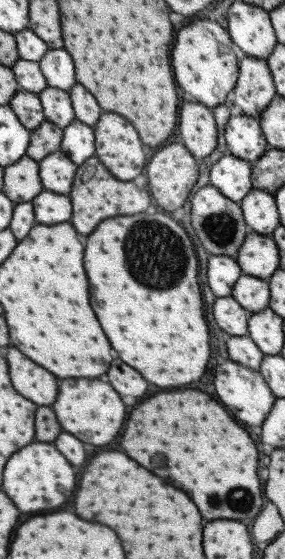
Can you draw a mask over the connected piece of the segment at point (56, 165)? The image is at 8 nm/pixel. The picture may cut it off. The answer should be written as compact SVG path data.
M57 151L43 157L38 162L38 175L44 190L66 195L70 191L77 165L67 159L67 155Z

